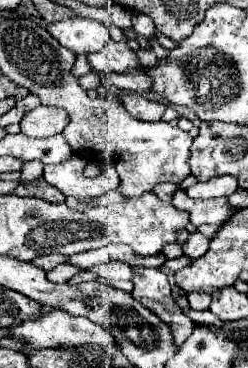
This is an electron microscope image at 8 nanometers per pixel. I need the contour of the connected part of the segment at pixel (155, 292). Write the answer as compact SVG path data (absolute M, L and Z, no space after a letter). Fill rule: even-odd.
M137 268L137 272L139 274L133 278L135 290L131 296L153 310L153 314L157 314L169 326L175 346L181 346L193 332L195 322L185 316L185 312L173 300L167 274L157 268Z

